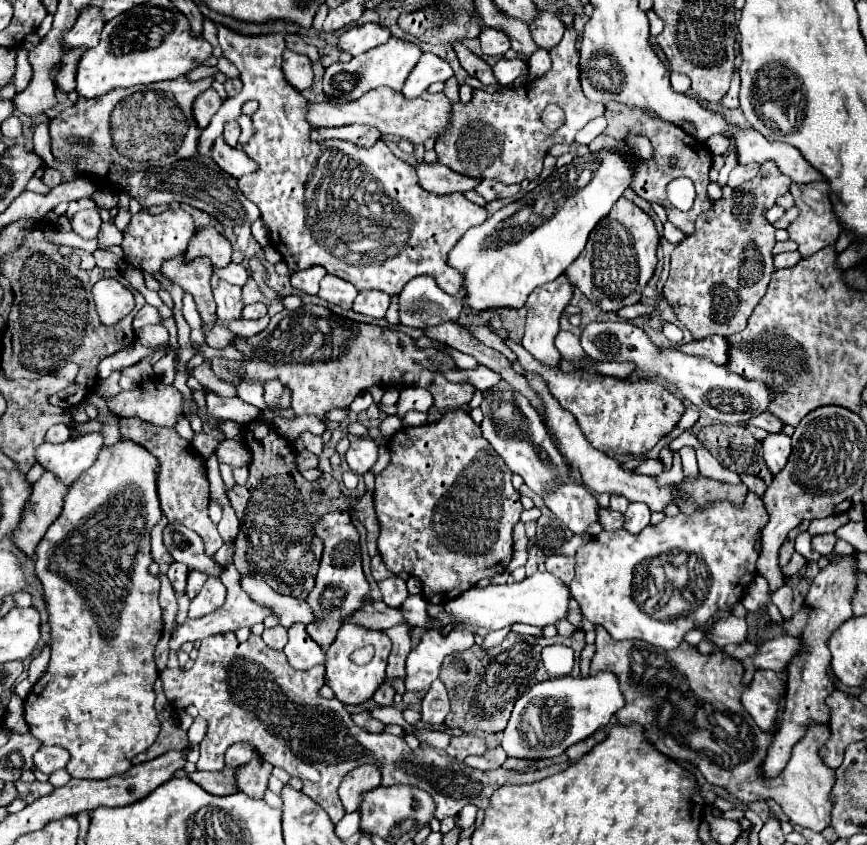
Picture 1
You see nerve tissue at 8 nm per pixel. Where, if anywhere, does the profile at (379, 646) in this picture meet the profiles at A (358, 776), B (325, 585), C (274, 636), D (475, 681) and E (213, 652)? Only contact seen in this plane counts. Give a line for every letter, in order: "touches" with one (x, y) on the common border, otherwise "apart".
A: apart
B: touches (335, 638)
C: apart
D: apart
E: touches (324, 674)

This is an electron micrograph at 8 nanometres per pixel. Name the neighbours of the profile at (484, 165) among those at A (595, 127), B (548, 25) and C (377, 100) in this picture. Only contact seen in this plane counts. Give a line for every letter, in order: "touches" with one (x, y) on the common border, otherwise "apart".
A: touches (585, 125)
B: touches (559, 41)
C: touches (449, 121)

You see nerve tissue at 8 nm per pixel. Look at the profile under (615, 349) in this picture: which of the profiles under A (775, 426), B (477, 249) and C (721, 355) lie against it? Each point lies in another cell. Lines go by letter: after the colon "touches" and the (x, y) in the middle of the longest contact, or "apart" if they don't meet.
A: touches (756, 416)
B: apart
C: touches (701, 356)

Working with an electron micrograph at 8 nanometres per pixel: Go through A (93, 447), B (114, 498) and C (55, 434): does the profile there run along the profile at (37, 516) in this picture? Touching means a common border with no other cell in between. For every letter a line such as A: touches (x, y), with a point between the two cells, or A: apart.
A: touches (57, 478)
B: touches (52, 522)
C: apart

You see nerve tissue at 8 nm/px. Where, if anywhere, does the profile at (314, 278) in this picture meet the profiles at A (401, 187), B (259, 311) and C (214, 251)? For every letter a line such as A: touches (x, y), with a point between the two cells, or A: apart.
A: touches (311, 267)
B: apart
C: apart

